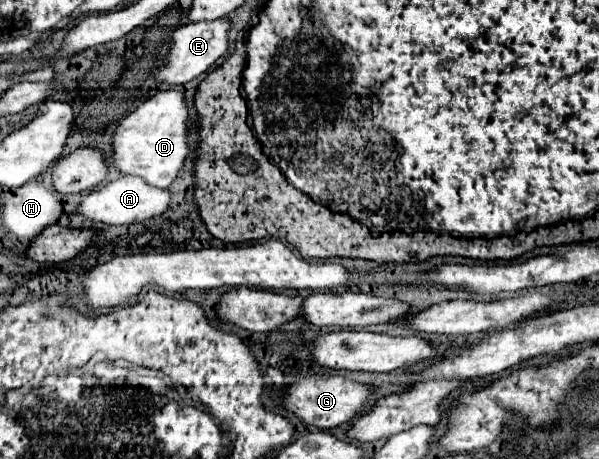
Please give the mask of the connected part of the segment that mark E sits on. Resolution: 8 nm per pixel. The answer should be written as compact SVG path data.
M219 18L213 22L191 22L175 30L173 42L171 42L171 52L161 68L157 68L157 78L163 84L183 84L199 74L203 74L211 64L217 62L227 50L229 50L229 30L231 30L231 20Z

